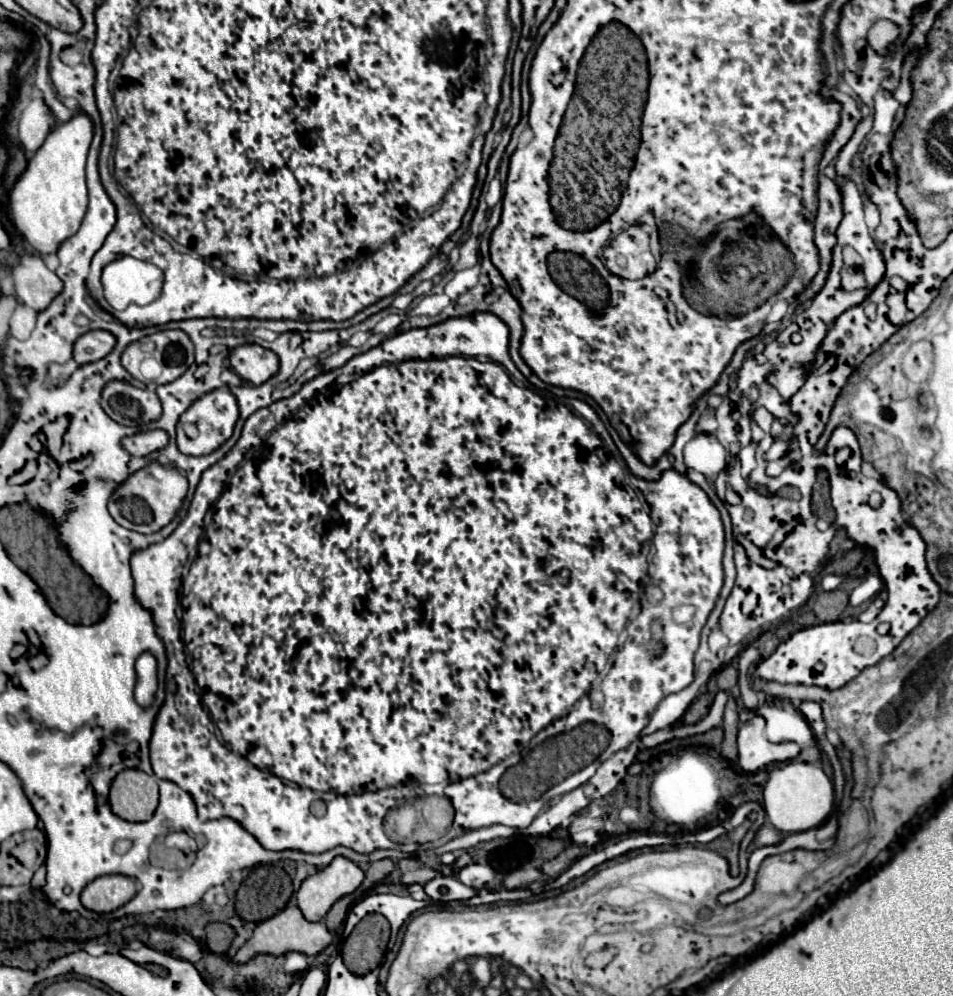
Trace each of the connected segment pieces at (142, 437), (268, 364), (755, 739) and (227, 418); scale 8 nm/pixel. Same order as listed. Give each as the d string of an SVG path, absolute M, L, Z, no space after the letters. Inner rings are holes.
M151 429L151 431L141 431L129 437L123 437L121 445L127 453L131 453L133 457L145 457L157 449L163 449L167 445L167 433L163 433L161 429Z
M247 343L231 349L227 359L231 369L241 379L253 385L265 383L269 377L273 377L279 371L279 357L257 343Z
M761 715L751 717L749 721L743 723L739 729L737 737L737 747L739 747L739 767L747 773L765 769L767 765L789 761L799 755L801 747L793 741L787 743L771 743L763 735L765 719Z
M215 389L207 395L203 395L201 399L197 399L181 417L181 423L177 425L177 447L183 455L207 455L213 453L221 443L225 443L235 427L235 421L239 419L239 407L237 401L233 397L233 393L229 389ZM185 423L195 423L197 425L197 437L187 437L183 431Z

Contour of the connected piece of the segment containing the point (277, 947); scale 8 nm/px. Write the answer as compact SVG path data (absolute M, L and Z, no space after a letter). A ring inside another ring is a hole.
M287 905L281 913L275 917L257 923L253 935L247 939L247 943L233 955L233 963L247 963L255 955L285 955L289 951L299 951L303 955L317 955L331 943L331 933L325 927L325 923L311 923L307 921L297 905Z

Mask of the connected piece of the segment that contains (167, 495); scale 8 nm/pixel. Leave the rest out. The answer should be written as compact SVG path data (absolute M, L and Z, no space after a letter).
M153 461L151 465L145 465L143 469L135 471L131 477L127 477L115 489L115 493L111 493L107 507L109 507L111 517L121 527L137 531L137 533L157 533L181 509L185 495L187 495L185 475L181 475L177 469L165 469L161 463Z

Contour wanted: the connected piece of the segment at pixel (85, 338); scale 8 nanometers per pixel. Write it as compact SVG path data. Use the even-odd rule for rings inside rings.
M87 331L75 341L73 359L83 365L97 359L103 359L113 349L113 335L109 331Z

